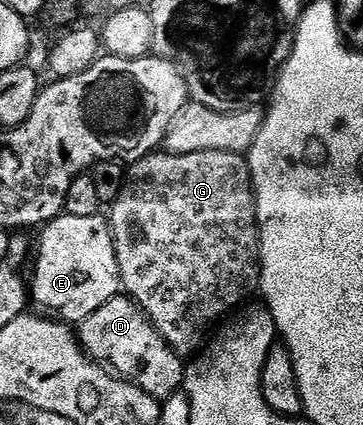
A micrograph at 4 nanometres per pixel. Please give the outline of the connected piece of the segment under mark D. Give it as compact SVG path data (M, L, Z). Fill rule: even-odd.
M119 296L96 308L77 327L76 337L86 355L105 364L117 377L133 382L148 396L165 400L182 386L183 359L160 337L145 312L131 298Z

